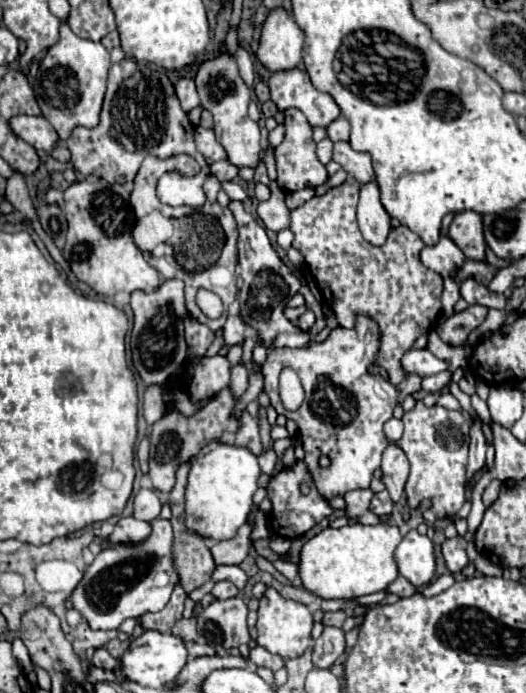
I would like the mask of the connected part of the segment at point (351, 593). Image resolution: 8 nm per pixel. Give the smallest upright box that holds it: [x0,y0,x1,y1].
[299,525,401,599]

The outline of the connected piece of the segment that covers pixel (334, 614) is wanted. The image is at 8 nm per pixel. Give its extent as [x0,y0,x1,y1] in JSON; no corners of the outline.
[323,609,349,627]

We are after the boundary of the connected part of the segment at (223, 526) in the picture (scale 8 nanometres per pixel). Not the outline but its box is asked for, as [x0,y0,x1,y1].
[185,443,259,541]

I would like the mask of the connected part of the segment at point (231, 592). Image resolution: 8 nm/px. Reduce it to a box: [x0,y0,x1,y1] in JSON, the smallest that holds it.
[211,581,239,599]

